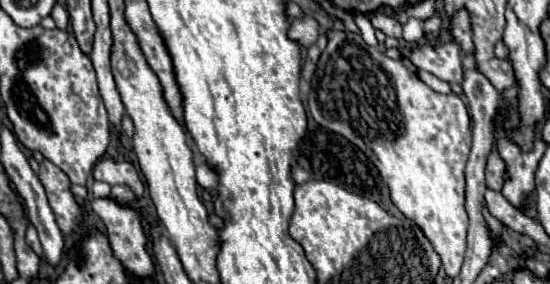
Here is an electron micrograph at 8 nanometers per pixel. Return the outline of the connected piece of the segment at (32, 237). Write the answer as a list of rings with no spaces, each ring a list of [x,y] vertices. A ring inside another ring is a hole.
[[[28,221],[28,229],[26,229],[26,243],[28,243],[28,247],[42,259],[44,255],[42,255],[42,245],[40,245],[40,239],[38,239],[38,231],[32,227],[32,223]]]

